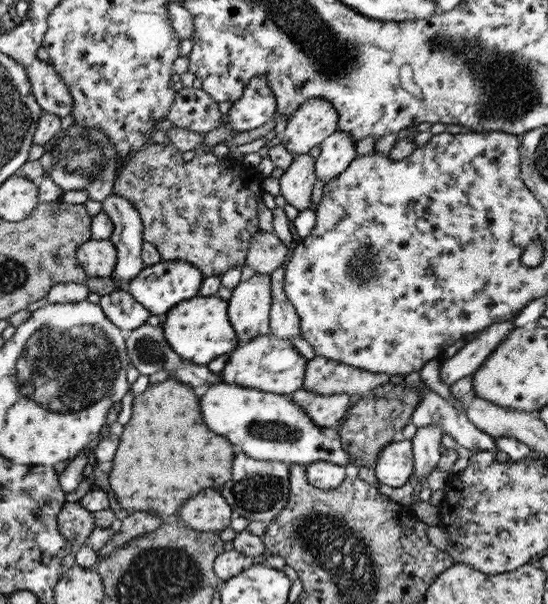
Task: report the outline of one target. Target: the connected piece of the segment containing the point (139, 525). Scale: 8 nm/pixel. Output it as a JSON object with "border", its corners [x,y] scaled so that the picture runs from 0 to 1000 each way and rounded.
{"border":[[[245,846],[224,861],[224,869],[212,879],[199,896],[177,912],[177,921],[197,921],[226,906],[234,896],[250,887],[288,877],[299,861],[279,849]]]}

